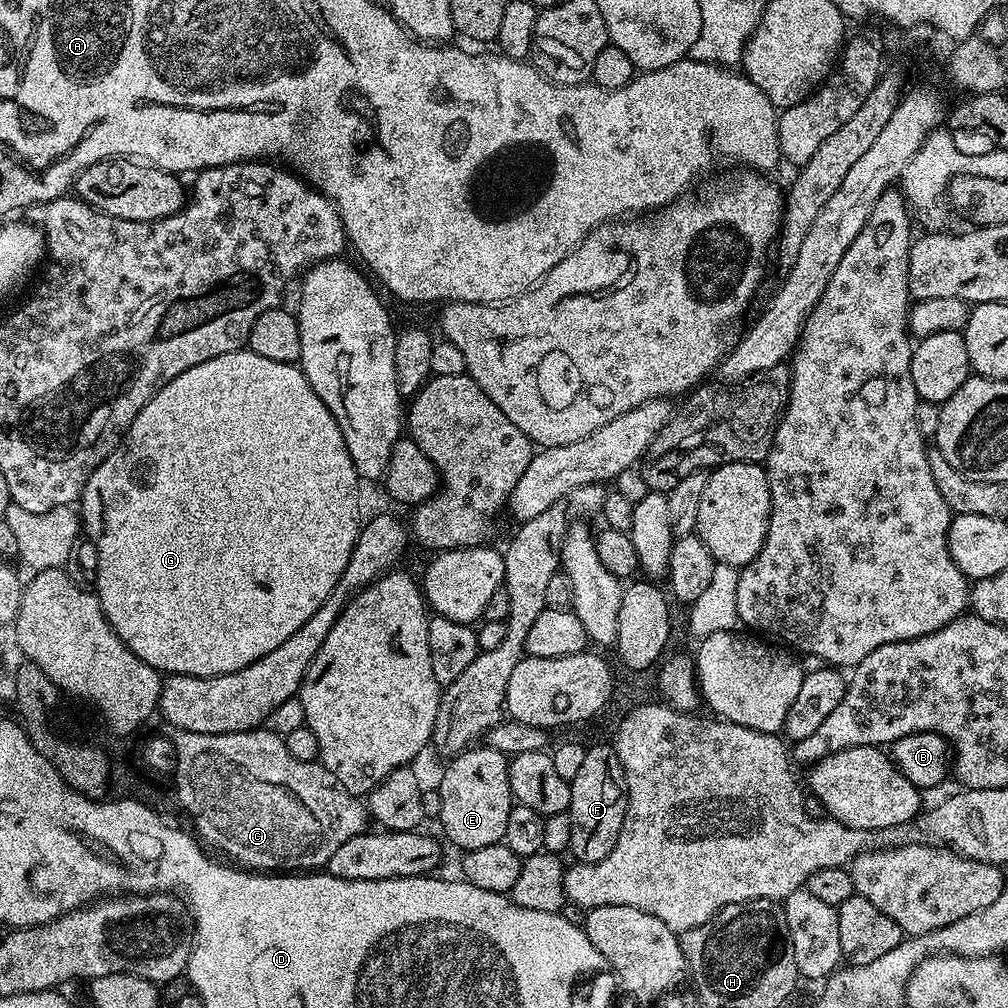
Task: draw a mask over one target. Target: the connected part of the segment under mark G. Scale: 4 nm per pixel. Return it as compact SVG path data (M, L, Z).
M241 350L230 354L222 354L218 358L210 358L210 362L202 362L198 366L190 366L190 370L182 370L182 374L178 374L178 378L166 382L166 386L159 388L146 402L146 406L142 406L142 410L138 410L134 422L130 422L128 431L124 433L123 441L92 471L80 495L78 520L82 528L84 524L83 535L96 547L98 552L98 574L96 575L94 591L98 602L102 606L102 614L106 614L114 634L118 634L118 638L122 638L122 642L127 648L138 658L142 658L142 662L146 662L146 666L156 668L162 674L174 676L234 674L238 670L258 662L258 658L270 654L270 650L278 650L278 646L282 646L282 642L286 642L286 638L290 638L290 634L294 634L294 630L306 626L306 622L310 622L310 618L314 618L314 610L318 610L318 606L322 606L322 602L326 602L326 598L330 598L334 586L338 586L338 578L342 578L342 570L346 570L346 562L350 562L350 554L354 550L356 539L362 527L362 519L360 520L360 487L362 487L362 484L357 477L354 462L350 458L350 450L346 450L344 435L334 418L334 414L330 414L330 410L326 410L322 398L318 398L318 394L314 394L310 382L296 364L270 362L270 358L262 358L253 352Z

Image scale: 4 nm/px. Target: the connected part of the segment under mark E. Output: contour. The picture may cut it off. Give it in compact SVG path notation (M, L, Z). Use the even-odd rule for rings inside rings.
M473 746L451 757L440 776L438 787L442 794L442 810L438 823L444 827L443 839L464 852L478 850L478 846L499 844L506 834L506 822L513 806L509 757L487 746Z

